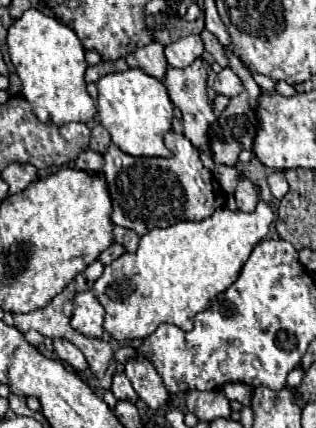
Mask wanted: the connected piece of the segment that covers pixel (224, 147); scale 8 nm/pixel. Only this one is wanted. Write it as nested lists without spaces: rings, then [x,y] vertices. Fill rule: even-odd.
[[[225,49],[225,55],[229,59],[231,69],[241,77],[245,89],[243,89],[243,93],[239,93],[237,97],[231,99],[231,103],[227,105],[227,109],[219,115],[219,123],[213,123],[209,127],[209,149],[211,149],[211,157],[213,157],[215,165],[229,165],[229,167],[233,167],[237,163],[239,151],[241,149],[251,149],[251,145],[253,145],[253,137],[255,137],[255,131],[257,131],[257,115],[253,111],[253,105],[255,105],[257,97],[261,95],[261,89],[253,81],[251,71],[235,57],[235,53],[231,49]]]

